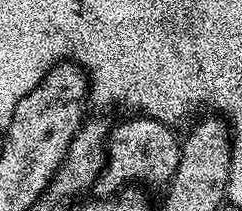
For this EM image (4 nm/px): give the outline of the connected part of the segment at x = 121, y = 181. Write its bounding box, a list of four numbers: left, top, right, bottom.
[94,115,180,195]

